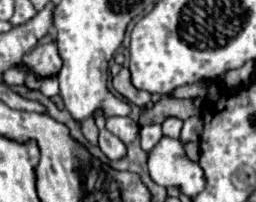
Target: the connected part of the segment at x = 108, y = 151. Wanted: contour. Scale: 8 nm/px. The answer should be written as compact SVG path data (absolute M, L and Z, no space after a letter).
M96 117L96 125L98 125L98 129L100 129L100 141L98 141L100 151L102 151L110 161L118 161L118 159L126 157L126 145L124 145L118 137L114 137L112 133L108 133L108 131L104 129L104 121L100 121L100 117Z

